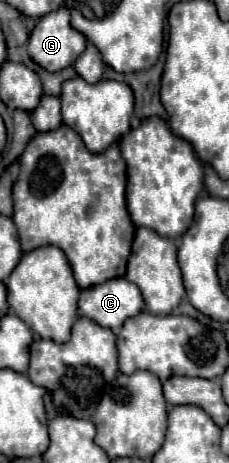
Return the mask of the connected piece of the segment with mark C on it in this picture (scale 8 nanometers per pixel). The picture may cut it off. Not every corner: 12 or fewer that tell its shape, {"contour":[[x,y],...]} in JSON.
{"contour":[[125,277],[81,289],[79,313],[113,331],[143,311]]}

